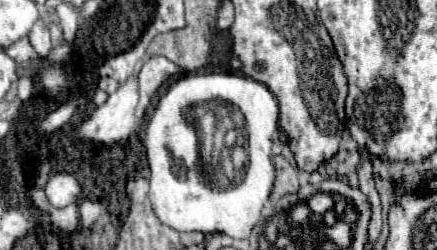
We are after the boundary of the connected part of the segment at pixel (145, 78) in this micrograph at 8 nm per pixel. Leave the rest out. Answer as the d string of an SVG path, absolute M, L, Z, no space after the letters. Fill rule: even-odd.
M152 57L144 63L144 67L138 75L138 79L140 79L140 105L136 111L138 119L144 117L144 111L150 105L150 99L154 97L158 87L176 73L180 73L180 67L166 57Z

